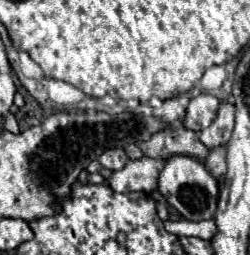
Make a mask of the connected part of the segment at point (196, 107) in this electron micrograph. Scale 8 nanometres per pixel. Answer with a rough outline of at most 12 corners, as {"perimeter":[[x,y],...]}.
{"perimeter":[[202,93],[188,103],[184,125],[202,131],[214,121],[220,101]]}

